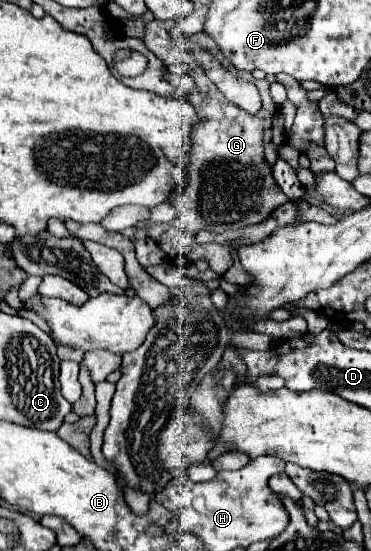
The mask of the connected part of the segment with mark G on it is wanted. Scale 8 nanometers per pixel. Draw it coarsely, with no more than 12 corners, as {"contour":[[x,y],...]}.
{"contour":[[199,66],[187,98],[189,186],[175,220],[147,222],[169,258],[199,230],[261,224],[275,210],[263,130]]}

